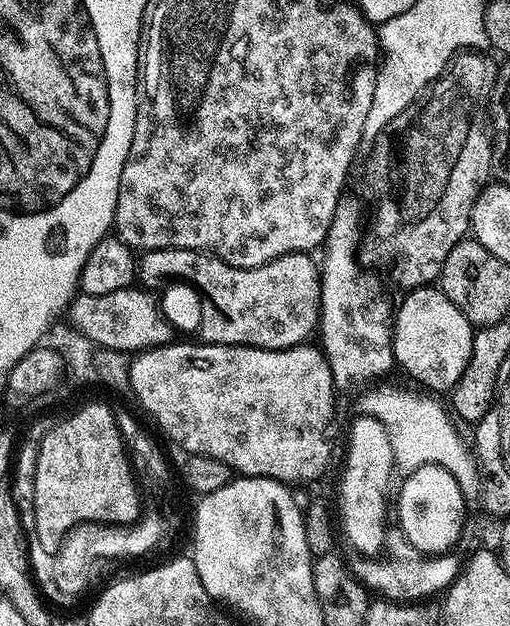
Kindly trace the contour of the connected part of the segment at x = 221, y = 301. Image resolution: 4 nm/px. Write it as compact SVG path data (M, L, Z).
M163 248L142 251L139 256L139 278L145 282L161 282L160 285L167 285L172 281L185 281L198 289L201 295L211 296L216 304L221 308L225 308L225 316L229 316L229 320L233 320L233 324L229 324L229 340L237 340L237 336L241 336L241 340L253 340L250 348L293 348L297 344L306 343L310 339L309 335L314 335L315 329L318 327L321 319L321 273L319 271L318 261L307 252L288 252L287 255L281 256L278 260L267 262L258 268L232 268L227 262L223 262L219 257L211 255L209 252L196 252L195 250L187 250L186 248Z

